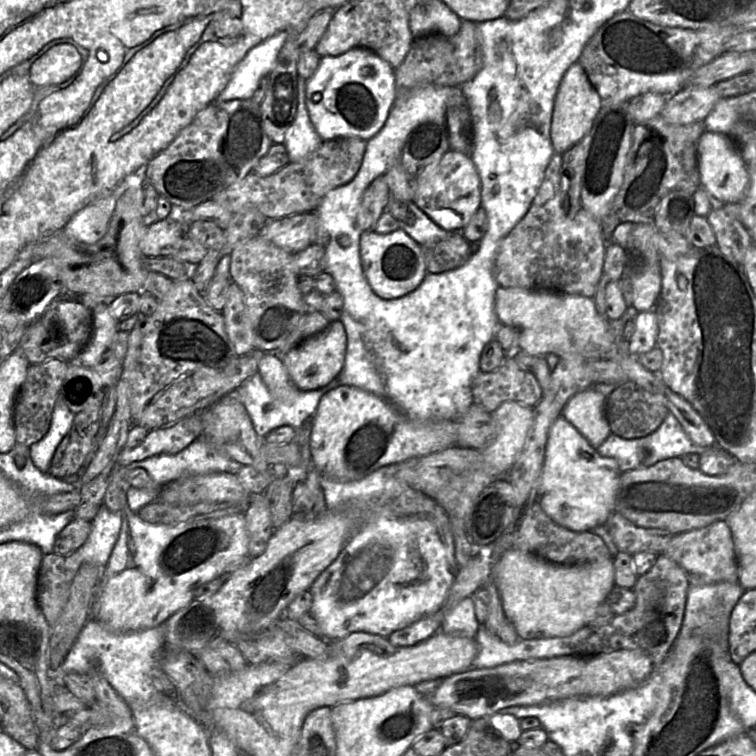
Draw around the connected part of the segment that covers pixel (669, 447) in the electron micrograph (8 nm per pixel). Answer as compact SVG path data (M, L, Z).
M670 412L658 429L651 434L642 438L627 439L611 432L608 438L597 448L597 451L604 457L615 458L623 473L628 470L647 468L669 458L682 458L691 453L701 455L708 449L709 447L701 447L692 442L677 418Z

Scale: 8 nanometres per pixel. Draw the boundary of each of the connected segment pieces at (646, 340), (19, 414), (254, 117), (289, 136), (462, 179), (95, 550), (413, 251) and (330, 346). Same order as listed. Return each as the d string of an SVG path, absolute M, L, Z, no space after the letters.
M654 310L640 312L634 319L635 333L629 344L629 354L636 357L657 347L659 324Z
M57 358L29 366L14 406L13 420L16 443L31 446L47 433L67 368L68 361Z
M251 98L214 101L201 110L166 149L148 162L145 176L157 193L168 199L177 211L187 211L253 173L255 165L272 144L263 128L260 105Z
M298 76L298 105L295 120L287 130L284 146L290 163L298 162L319 147L323 141L316 132L306 108L306 80Z
M455 151L446 152L438 162L427 166L416 178L413 202L439 227L462 232L481 207L481 182L472 159Z
M102 506L92 520L92 530L79 548L82 563L105 567L118 541L122 527L122 514Z
M401 228L388 234L363 231L359 250L364 275L374 293L382 299L396 299L412 292L428 273L420 245Z
M340 320L330 321L321 332L305 339L283 356L283 363L291 381L302 391L314 391L336 379L345 362L347 335Z

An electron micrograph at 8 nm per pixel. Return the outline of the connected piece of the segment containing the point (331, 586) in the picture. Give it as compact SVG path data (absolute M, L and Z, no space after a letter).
M397 464L386 465L366 477L355 481L339 481L329 476L322 476L320 478L320 486L324 493L327 511L334 511L341 508L355 508L369 512L369 521L345 544L336 559L319 574L310 588L312 594L312 608L310 614L315 618L327 640L342 639L355 632L370 633L387 638L393 632L409 626L423 616L439 613L454 583L457 573L454 556L454 538L447 514L433 498L419 490L409 487L405 483L401 483L401 481L395 477L396 465Z

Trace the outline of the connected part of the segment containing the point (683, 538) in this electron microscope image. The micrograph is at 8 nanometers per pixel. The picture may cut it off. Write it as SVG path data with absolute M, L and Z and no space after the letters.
M716 521L708 526L674 534L663 554L677 562L689 577L690 585L710 585L721 582L737 583L738 558L728 522Z

